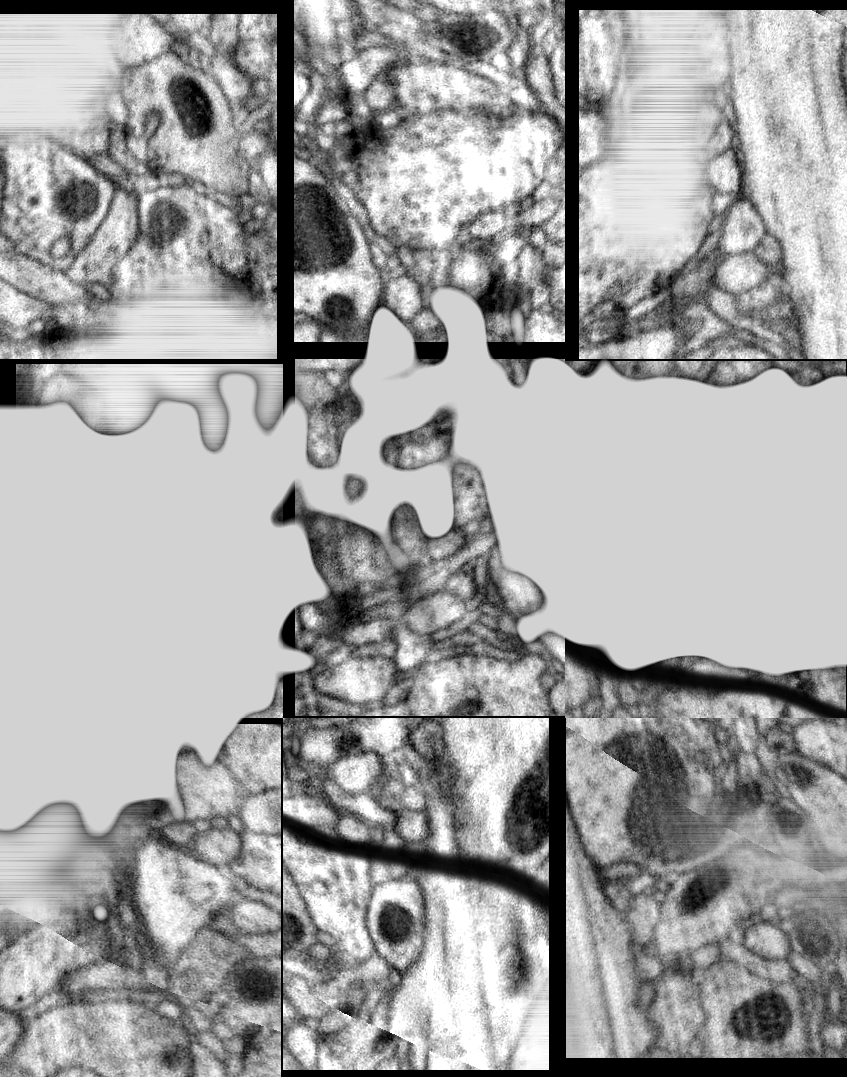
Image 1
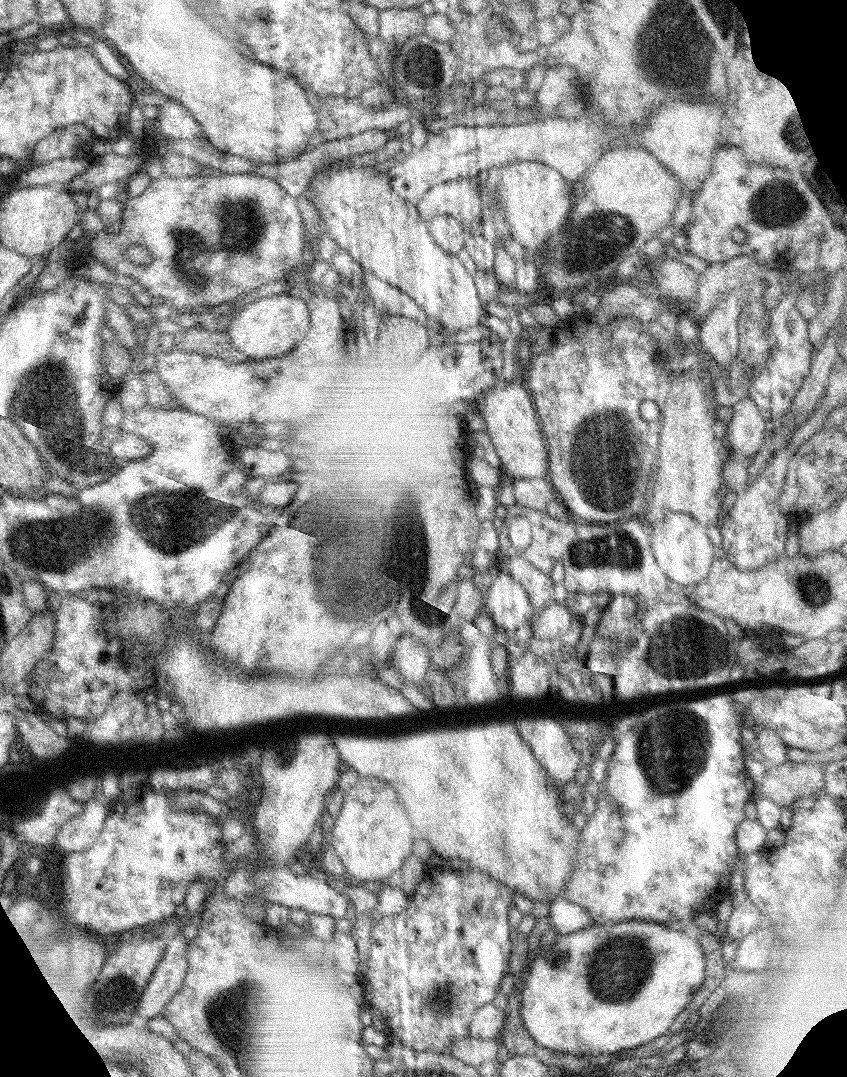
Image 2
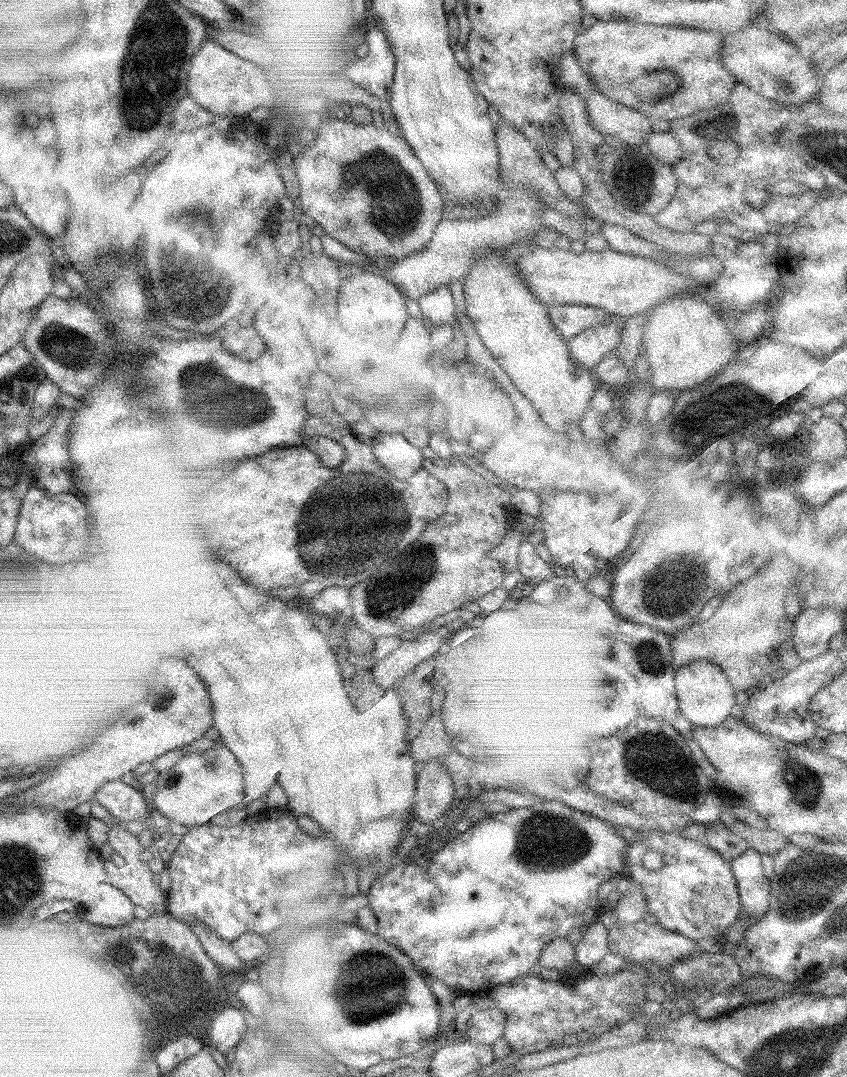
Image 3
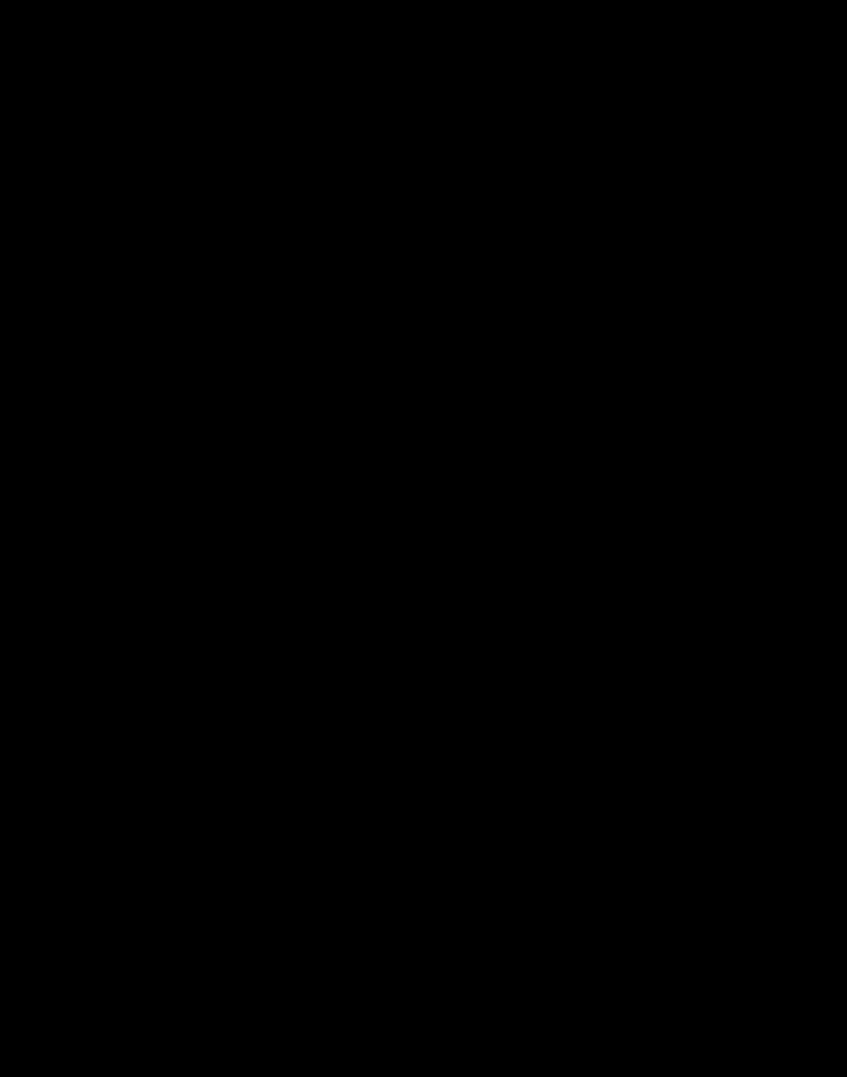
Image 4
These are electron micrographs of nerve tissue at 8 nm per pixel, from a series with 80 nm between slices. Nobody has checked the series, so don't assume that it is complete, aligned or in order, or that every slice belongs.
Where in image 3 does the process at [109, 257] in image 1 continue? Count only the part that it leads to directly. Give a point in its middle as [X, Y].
[747, 870]

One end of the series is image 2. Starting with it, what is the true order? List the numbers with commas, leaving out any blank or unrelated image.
2, 3, 1

